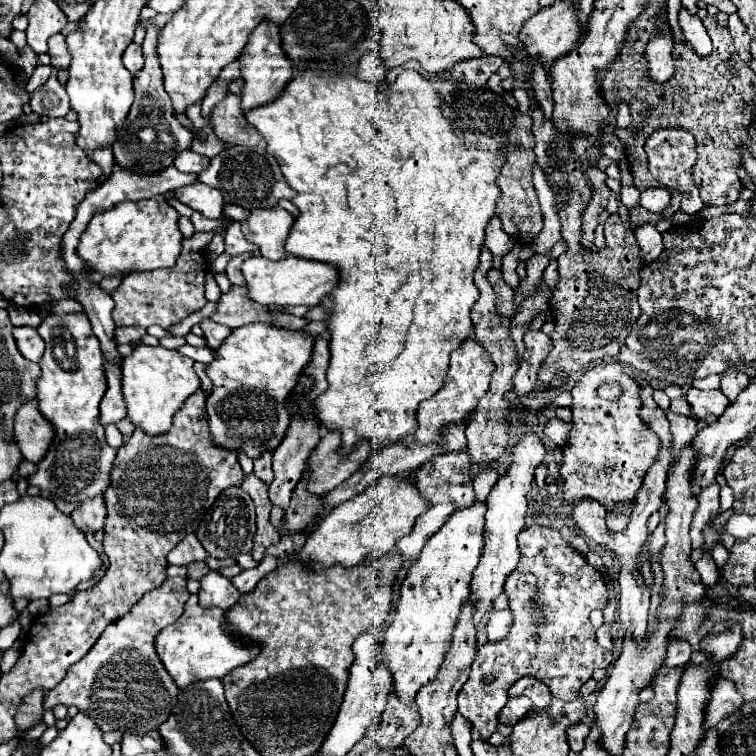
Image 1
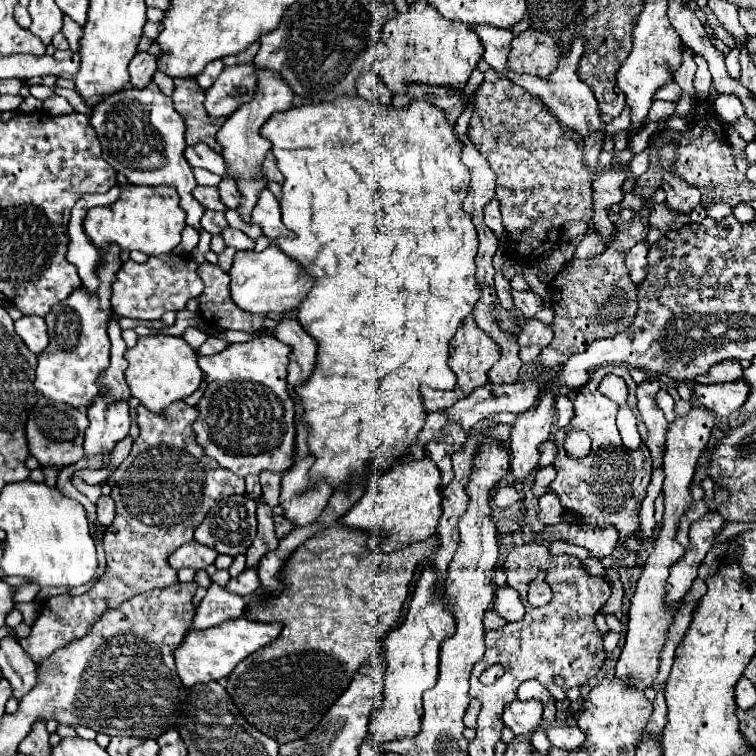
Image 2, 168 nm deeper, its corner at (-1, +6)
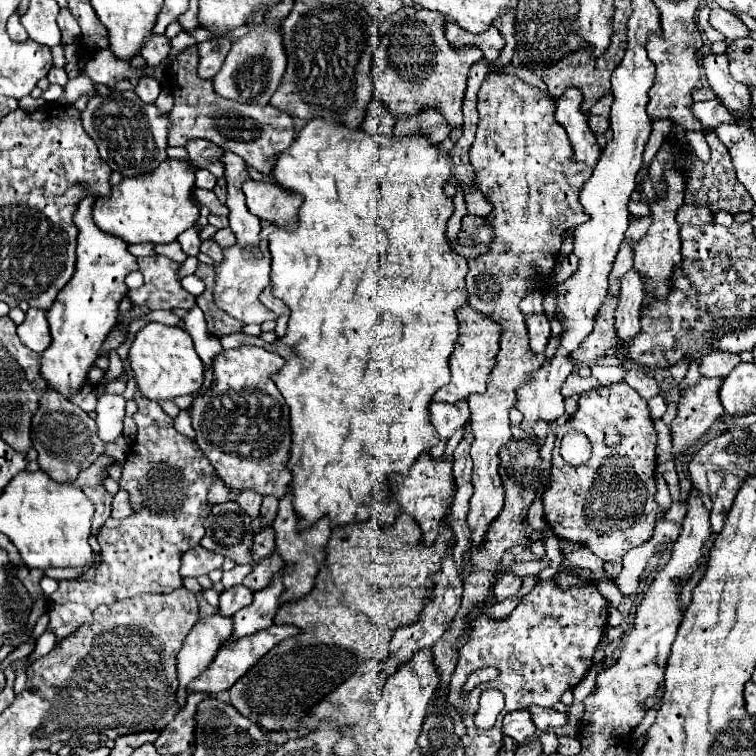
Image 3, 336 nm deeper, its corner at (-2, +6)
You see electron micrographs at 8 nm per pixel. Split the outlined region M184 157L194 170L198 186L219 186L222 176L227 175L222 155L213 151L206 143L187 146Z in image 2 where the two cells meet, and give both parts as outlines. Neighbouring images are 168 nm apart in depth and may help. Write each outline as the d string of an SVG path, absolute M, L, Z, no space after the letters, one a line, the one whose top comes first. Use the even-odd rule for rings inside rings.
M206 143L187 146L184 152L185 160L194 168L201 168L219 176L226 176L225 160L222 155L213 151Z
M194 168L194 177L198 186L219 186L222 176L201 168Z

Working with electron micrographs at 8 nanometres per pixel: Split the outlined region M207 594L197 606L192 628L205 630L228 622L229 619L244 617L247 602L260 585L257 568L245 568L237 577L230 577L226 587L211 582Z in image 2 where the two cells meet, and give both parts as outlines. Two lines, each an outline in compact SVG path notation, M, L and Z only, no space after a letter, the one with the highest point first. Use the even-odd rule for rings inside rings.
M245 568L237 577L230 577L226 588L242 597L252 596L260 585L257 568Z
M211 582L210 585L195 610L192 624L194 630L205 630L218 623L228 622L229 619L244 617L247 602L250 601L250 596L239 596L218 583Z

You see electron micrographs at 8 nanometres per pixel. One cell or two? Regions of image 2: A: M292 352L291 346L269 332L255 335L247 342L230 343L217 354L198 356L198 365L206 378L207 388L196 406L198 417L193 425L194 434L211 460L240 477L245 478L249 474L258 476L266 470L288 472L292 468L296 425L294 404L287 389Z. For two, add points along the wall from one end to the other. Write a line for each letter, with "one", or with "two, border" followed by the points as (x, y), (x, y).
A: one

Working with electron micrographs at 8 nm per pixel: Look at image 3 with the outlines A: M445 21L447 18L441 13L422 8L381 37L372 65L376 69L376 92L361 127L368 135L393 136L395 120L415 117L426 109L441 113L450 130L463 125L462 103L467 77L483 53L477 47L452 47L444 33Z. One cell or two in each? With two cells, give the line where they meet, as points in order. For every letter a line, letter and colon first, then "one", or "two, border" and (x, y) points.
A: two, border (375, 93), (381, 104), (395, 119)

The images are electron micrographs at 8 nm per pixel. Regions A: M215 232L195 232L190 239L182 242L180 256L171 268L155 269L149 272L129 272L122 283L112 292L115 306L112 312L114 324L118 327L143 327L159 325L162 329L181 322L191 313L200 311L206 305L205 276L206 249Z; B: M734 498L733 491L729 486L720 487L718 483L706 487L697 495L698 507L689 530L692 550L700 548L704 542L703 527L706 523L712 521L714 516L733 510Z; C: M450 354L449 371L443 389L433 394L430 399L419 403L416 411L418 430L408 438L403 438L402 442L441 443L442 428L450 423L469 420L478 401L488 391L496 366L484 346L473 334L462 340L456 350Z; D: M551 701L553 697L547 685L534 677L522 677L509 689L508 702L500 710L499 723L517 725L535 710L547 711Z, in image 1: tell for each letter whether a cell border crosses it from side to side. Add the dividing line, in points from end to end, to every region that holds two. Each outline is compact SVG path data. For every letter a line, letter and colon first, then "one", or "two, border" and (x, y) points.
A: one
B: two, border (721, 487), (718, 491), (719, 506), (714, 515)
C: one
D: two, border (509, 697), (525, 695), (532, 701), (535, 709)

